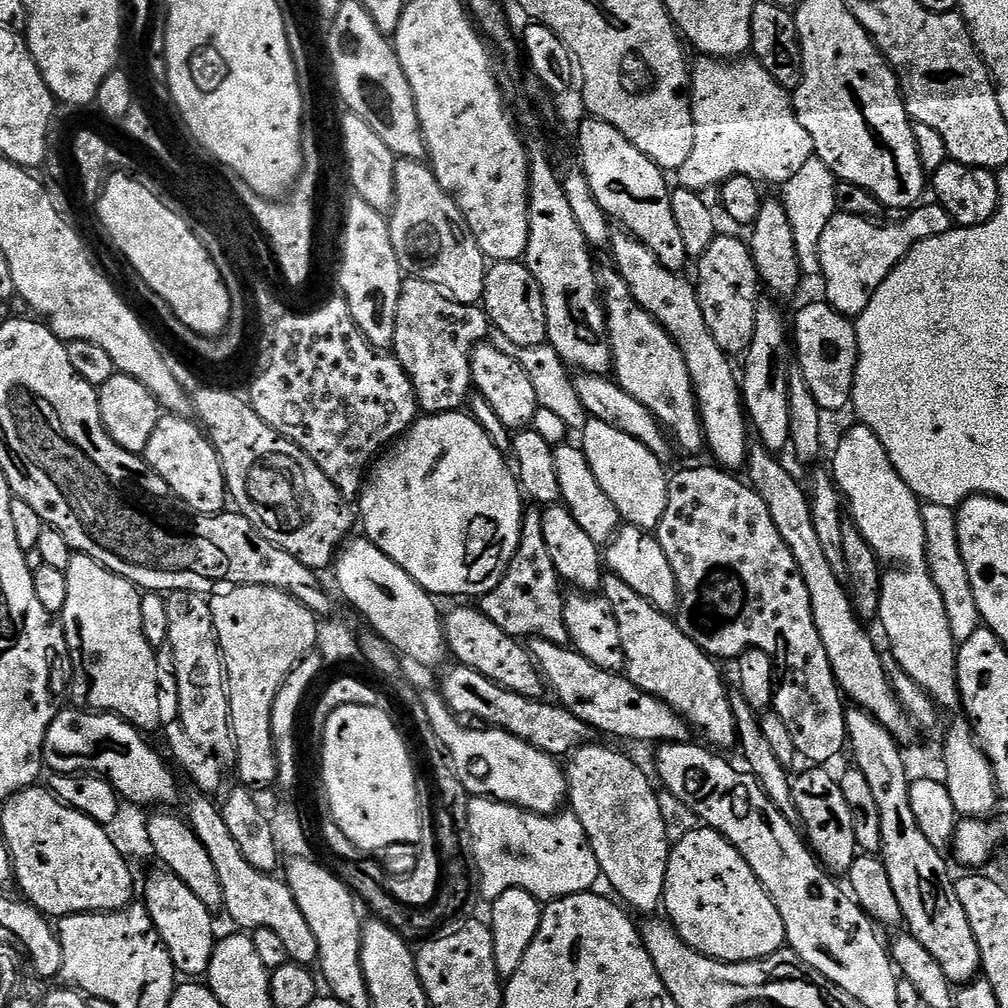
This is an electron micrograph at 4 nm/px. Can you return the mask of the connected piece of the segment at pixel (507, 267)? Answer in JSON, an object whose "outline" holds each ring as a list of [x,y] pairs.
{"outline":[[[501,260],[487,269],[482,307],[488,314],[491,327],[499,335],[510,338],[514,346],[529,348],[548,343],[546,302],[542,290],[534,274],[530,274],[528,265],[520,260]]]}

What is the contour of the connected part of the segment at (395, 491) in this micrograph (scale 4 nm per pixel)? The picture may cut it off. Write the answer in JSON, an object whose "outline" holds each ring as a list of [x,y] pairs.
{"outline":[[[457,410],[421,415],[416,423],[408,429],[406,435],[397,439],[373,463],[366,477],[366,483],[358,497],[358,505],[360,504],[358,516],[359,519],[360,516],[364,519],[363,535],[366,539],[374,546],[378,546],[378,550],[382,550],[382,554],[386,554],[386,558],[398,562],[398,566],[402,566],[402,570],[406,570],[406,574],[410,574],[410,578],[414,578],[414,582],[421,584],[428,593],[436,598],[441,598],[440,596],[473,596],[473,598],[479,598],[490,594],[490,590],[494,590],[498,586],[498,582],[502,582],[502,578],[508,573],[510,562],[518,550],[520,529],[524,523],[526,511],[517,473],[513,471],[510,464],[510,469],[508,469],[503,454],[496,449],[495,442],[484,433],[483,426],[474,417],[467,416],[466,413],[467,411]]]}

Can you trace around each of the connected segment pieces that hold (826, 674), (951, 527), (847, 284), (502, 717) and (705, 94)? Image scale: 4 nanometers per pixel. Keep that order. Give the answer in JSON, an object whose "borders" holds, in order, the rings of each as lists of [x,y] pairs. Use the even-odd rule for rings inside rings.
{"borders":[[[[719,466],[712,468],[684,468],[677,476],[673,475],[668,481],[668,497],[666,498],[666,514],[662,514],[662,522],[654,529],[654,535],[657,542],[665,551],[666,558],[673,568],[677,578],[677,590],[679,592],[679,608],[674,613],[676,625],[696,643],[707,656],[723,662],[728,660],[734,654],[747,652],[750,648],[757,648],[767,654],[772,660],[772,666],[776,670],[776,699],[774,701],[774,710],[786,722],[786,730],[794,738],[794,746],[801,757],[804,756],[812,766],[828,766],[828,763],[839,754],[845,751],[848,743],[848,731],[846,730],[846,700],[842,695],[840,687],[836,684],[836,679],[830,666],[830,658],[826,654],[826,646],[822,646],[822,638],[818,638],[818,626],[814,626],[814,614],[810,606],[810,590],[806,590],[806,582],[800,573],[798,562],[794,554],[782,542],[782,534],[778,534],[778,526],[774,526],[774,518],[770,518],[770,510],[766,502],[755,490],[751,488],[743,479],[735,480],[731,471],[725,470]]],[[[930,503],[924,504],[921,512],[924,518],[924,546],[926,546],[924,562],[946,605],[951,634],[955,636],[957,645],[961,645],[982,626],[982,617],[974,599],[973,587],[970,586],[969,571],[966,570],[965,562],[962,561],[960,543],[957,538],[955,509]]],[[[924,202],[911,209],[901,224],[875,224],[875,219],[837,211],[830,226],[822,230],[820,243],[820,276],[824,280],[827,303],[842,315],[855,318],[870,306],[870,298],[886,282],[890,270],[904,255],[928,236],[948,232],[954,225],[941,204]],[[929,203],[929,204],[928,204]]],[[[452,666],[444,676],[444,681],[438,685],[438,691],[444,698],[444,703],[461,718],[477,716],[477,721],[493,728],[500,728],[503,732],[514,734],[522,738],[527,744],[533,744],[548,756],[557,758],[571,757],[577,748],[584,747],[590,740],[590,729],[582,718],[578,718],[572,711],[555,703],[543,704],[540,698],[523,696],[517,692],[506,690],[490,678],[478,674],[478,670],[463,666]]],[[[700,58],[691,65],[692,113],[694,114],[694,150],[690,158],[678,169],[679,187],[693,190],[715,189],[731,176],[749,176],[765,185],[783,186],[794,173],[814,154],[814,142],[806,134],[802,122],[798,122],[792,108],[789,89],[783,88],[757,62],[755,58],[736,58],[729,62],[724,58]]]]}

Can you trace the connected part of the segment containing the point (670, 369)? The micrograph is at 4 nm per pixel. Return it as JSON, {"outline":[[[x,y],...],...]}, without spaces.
{"outline":[[[608,270],[602,276],[602,299],[604,301],[604,310],[608,314],[608,341],[612,343],[612,366],[614,369],[614,379],[617,384],[626,390],[626,394],[631,394],[633,398],[638,398],[654,418],[668,433],[674,441],[675,447],[684,452],[704,452],[706,445],[704,443],[704,427],[700,421],[700,408],[696,405],[696,395],[694,386],[690,382],[690,370],[686,370],[686,358],[682,358],[682,350],[662,330],[662,326],[630,294],[626,282],[614,270]]]}

